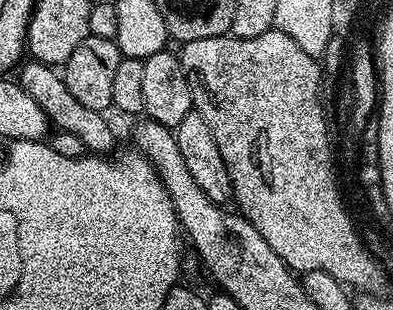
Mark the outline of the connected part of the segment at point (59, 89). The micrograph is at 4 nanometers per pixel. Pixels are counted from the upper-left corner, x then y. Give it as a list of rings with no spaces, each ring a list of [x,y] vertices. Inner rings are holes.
[[[29,59],[20,66],[20,73],[20,85],[27,91],[27,95],[31,95],[31,99],[35,99],[35,103],[39,103],[39,107],[43,107],[49,117],[50,126],[56,127],[62,133],[79,135],[90,154],[109,155],[114,152],[113,144],[117,137],[109,126],[108,116],[99,111],[91,111],[91,107],[83,107],[83,103],[79,103],[79,99],[75,99],[75,95],[67,91],[64,76],[54,66]]]

